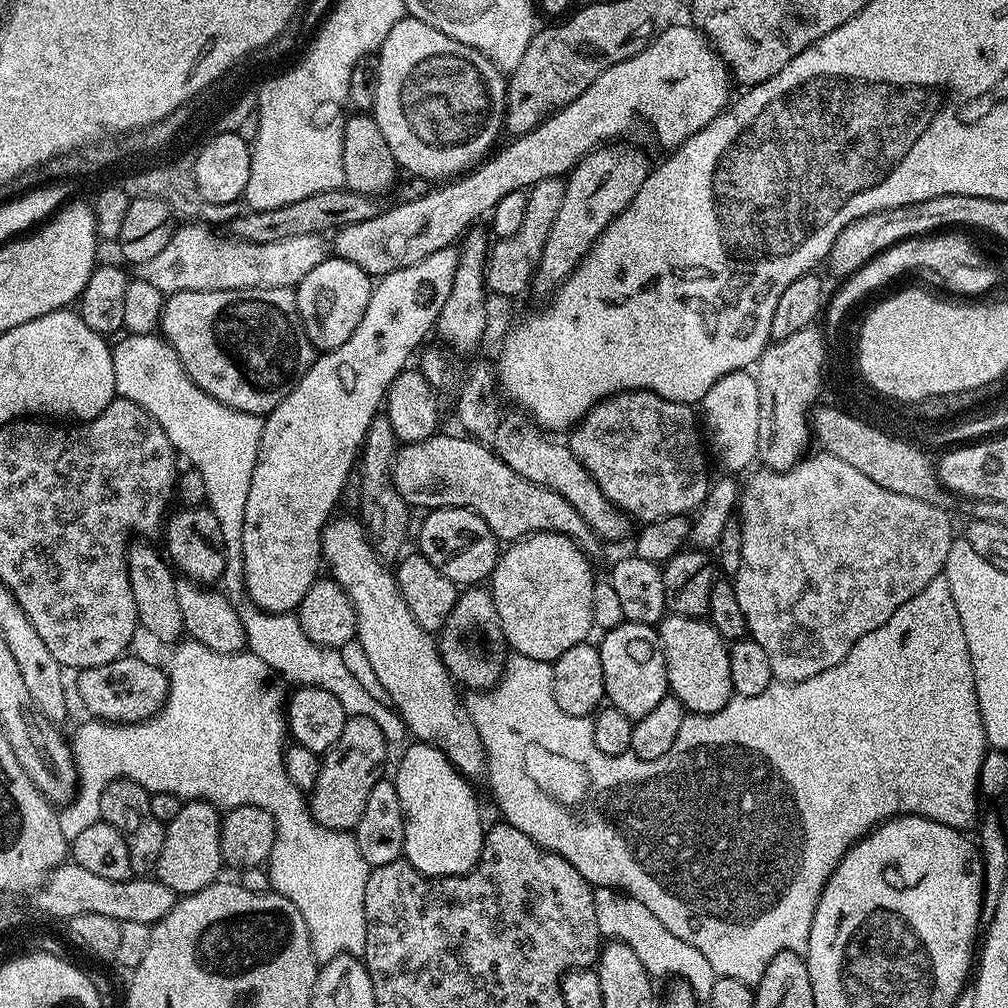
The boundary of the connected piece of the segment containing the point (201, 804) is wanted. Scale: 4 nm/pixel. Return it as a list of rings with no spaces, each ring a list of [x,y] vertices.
[[[204,800],[184,802],[174,819],[166,824],[162,854],[156,863],[155,879],[180,896],[202,890],[221,879],[220,868],[225,867],[220,845],[220,822],[222,816],[213,804]]]

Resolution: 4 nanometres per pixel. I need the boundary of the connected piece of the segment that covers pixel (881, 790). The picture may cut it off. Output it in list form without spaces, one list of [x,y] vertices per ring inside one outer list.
[[[943,575],[935,576],[930,582],[930,586],[926,586],[926,590],[914,594],[914,598],[910,598],[910,602],[898,606],[898,610],[894,610],[894,614],[886,622],[882,622],[882,626],[878,626],[878,630],[870,630],[870,634],[858,638],[858,642],[854,642],[850,654],[846,654],[846,658],[842,662],[830,666],[830,670],[822,670],[822,674],[814,674],[814,678],[806,678],[797,684],[774,682],[766,690],[762,690],[762,694],[754,694],[753,696],[733,695],[732,701],[727,706],[709,716],[685,715],[682,727],[678,730],[678,738],[674,738],[674,746],[670,746],[670,750],[666,750],[666,754],[662,754],[662,758],[643,760],[631,754],[627,756],[602,754],[602,750],[598,750],[598,746],[594,746],[592,716],[575,716],[574,714],[566,714],[566,710],[558,710],[558,702],[554,702],[554,690],[552,689],[552,665],[547,660],[535,660],[515,654],[509,655],[504,662],[504,672],[500,675],[500,681],[494,687],[487,690],[472,690],[467,695],[466,707],[474,724],[474,730],[478,732],[478,738],[481,739],[481,744],[484,747],[486,781],[488,780],[488,788],[492,791],[492,796],[496,799],[501,814],[504,815],[501,817],[507,823],[513,824],[518,830],[522,830],[522,834],[529,836],[538,846],[566,858],[566,862],[570,862],[570,866],[574,866],[574,870],[578,870],[578,874],[582,874],[582,878],[586,878],[588,884],[596,888],[617,888],[619,892],[627,892],[628,895],[638,898],[638,902],[642,902],[642,906],[646,906],[646,910],[650,910],[650,914],[654,914],[654,918],[658,918],[658,922],[662,922],[662,926],[666,926],[666,930],[670,930],[670,934],[682,938],[682,942],[693,944],[705,956],[706,962],[710,962],[710,966],[716,971],[717,976],[738,978],[738,982],[746,982],[753,986],[759,984],[762,974],[768,963],[774,958],[774,954],[779,952],[803,953],[807,949],[810,928],[814,922],[814,912],[818,906],[818,898],[822,894],[826,882],[831,878],[832,871],[836,869],[840,859],[848,853],[849,848],[857,840],[867,836],[876,825],[883,824],[885,820],[891,820],[893,816],[910,815],[930,818],[934,822],[942,822],[942,826],[968,830],[972,823],[972,827],[977,823],[978,813],[981,811],[979,771],[982,770],[983,758],[986,753],[984,727],[978,706],[978,694],[974,690],[974,670],[970,662],[970,650],[966,646],[966,634],[962,630],[962,618],[958,618],[958,606],[954,606],[954,598],[950,594],[950,582],[945,580]]]

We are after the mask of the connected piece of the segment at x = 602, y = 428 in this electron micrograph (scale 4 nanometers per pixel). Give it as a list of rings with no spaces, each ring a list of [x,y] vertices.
[[[620,392],[617,396],[608,396],[602,402],[595,404],[571,429],[570,435],[572,437],[567,437],[566,443],[568,449],[574,454],[574,458],[578,458],[578,462],[582,462],[584,469],[592,475],[592,480],[598,482],[599,488],[606,494],[608,500],[619,508],[620,511],[624,512],[625,515],[633,519],[636,517],[644,524],[674,515],[689,515],[699,509],[710,487],[710,479],[708,480],[708,460],[704,457],[704,450],[706,454],[706,444],[702,439],[701,429],[699,427],[696,429],[696,422],[698,426],[697,413],[695,412],[695,416],[692,412],[695,412],[693,405],[670,402],[653,392]]]

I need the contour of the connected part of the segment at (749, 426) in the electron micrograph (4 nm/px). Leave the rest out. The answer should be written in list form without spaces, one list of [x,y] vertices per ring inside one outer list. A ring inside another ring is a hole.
[[[748,370],[724,375],[707,391],[700,403],[706,438],[719,464],[730,474],[746,469],[757,459],[758,386],[755,375]]]

